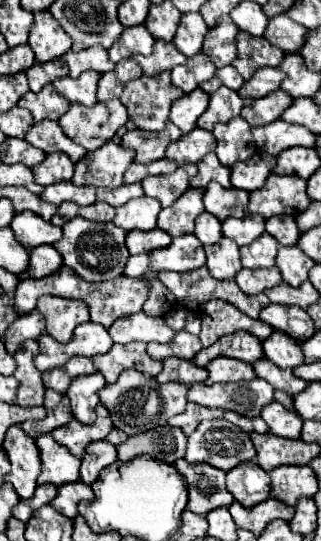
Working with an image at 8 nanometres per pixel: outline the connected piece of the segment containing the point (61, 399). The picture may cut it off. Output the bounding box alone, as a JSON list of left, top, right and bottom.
[22,389,72,437]

